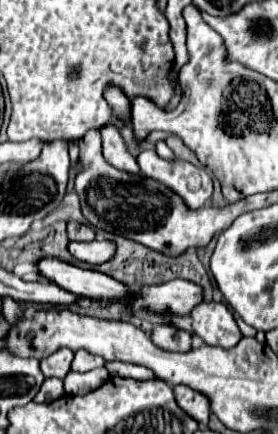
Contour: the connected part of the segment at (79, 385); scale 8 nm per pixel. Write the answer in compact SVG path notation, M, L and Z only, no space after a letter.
M97 368L97 370L89 370L89 372L69 372L63 380L64 391L67 396L75 396L75 394L89 394L93 390L97 390L97 386L105 384L109 380L109 374L105 368Z

